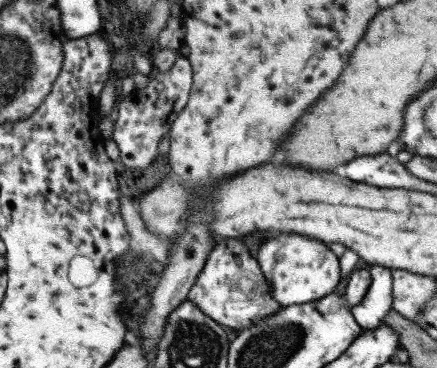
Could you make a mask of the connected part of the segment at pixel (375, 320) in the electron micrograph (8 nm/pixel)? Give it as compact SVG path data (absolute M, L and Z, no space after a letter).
M378 264L370 265L370 286L364 298L348 311L361 330L370 331L382 324L384 317L390 313L391 297L391 268Z

